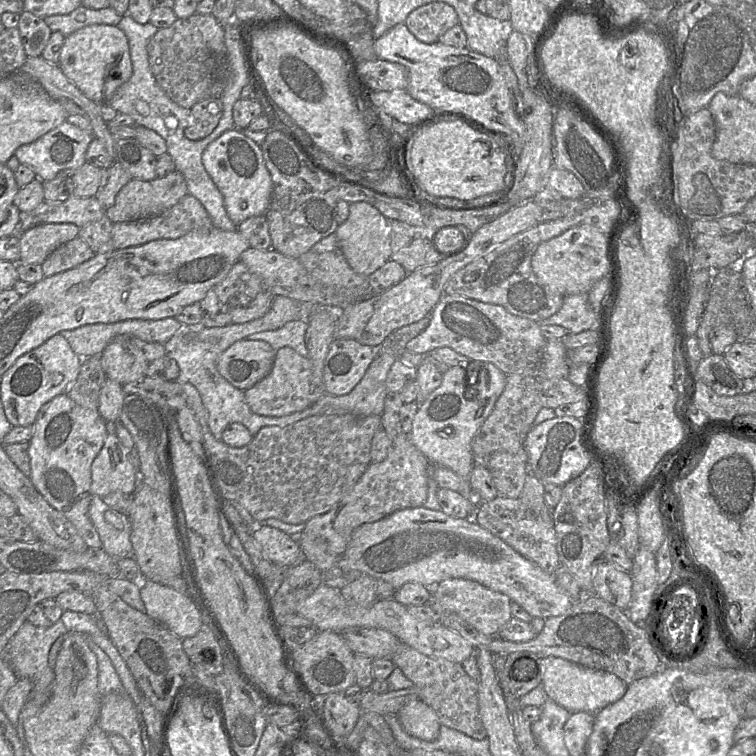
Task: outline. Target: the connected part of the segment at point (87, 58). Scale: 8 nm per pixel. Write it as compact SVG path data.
M94 24L83 27L65 38L59 66L87 98L94 102L107 103L132 75L128 39L117 25Z

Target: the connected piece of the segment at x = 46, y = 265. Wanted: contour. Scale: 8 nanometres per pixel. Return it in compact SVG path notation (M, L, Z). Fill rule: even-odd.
M76 237L56 248L41 264L44 276L74 268L95 255L89 245Z

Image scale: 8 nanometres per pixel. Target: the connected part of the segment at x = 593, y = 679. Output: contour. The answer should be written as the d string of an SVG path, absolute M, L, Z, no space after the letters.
M558 657L543 658L542 663L542 684L546 694L570 713L597 713L620 700L627 691L628 685L612 673L589 669Z

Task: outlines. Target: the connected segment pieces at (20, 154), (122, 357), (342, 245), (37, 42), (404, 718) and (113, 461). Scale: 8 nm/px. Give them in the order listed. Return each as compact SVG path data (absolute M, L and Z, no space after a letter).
M66 120L37 140L18 147L14 155L21 164L31 168L36 177L42 181L48 181L53 179L61 170L75 169L83 165L86 162L85 153L87 147L93 137L92 131L82 130Z
M116 336L102 353L102 365L107 378L125 385L147 376L150 364L144 352L135 345L134 337Z
M360 201L350 204L349 216L344 223L338 226L335 234L338 249L351 268L361 275L369 277L391 258L390 220L366 202Z
M23 10L18 23L19 34L28 57L39 57L42 54L52 30L43 18Z
M413 699L397 713L404 730L418 739L433 741L438 738L440 721L435 711L420 699Z
M116 433L108 434L92 463L92 495L103 498L112 492L134 494L137 479L130 451L121 443Z

